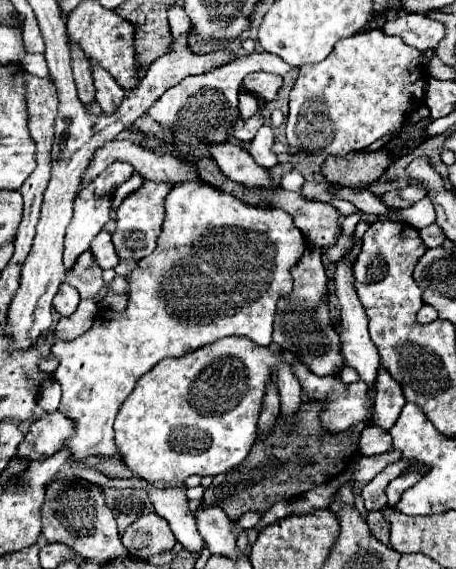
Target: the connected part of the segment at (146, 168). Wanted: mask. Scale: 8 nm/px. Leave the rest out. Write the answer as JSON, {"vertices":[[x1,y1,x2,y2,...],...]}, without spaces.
{"vertices":[[107,140,101,148,97,148,89,160,89,166,83,170,81,176,81,184,89,184,93,178,97,178,109,164,113,164,115,160,121,162,129,162,143,178,153,180,153,182,169,182,169,184,179,184,179,182,193,182,193,180,201,180,199,170,191,164,191,162,183,162,181,158,163,152,161,148,143,148,131,140]]}

